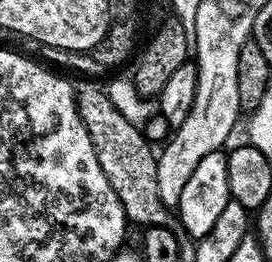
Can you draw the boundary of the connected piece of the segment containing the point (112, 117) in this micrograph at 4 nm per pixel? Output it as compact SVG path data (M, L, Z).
M85 84L81 88L80 85L76 94L81 121L87 126L87 134L91 134L91 146L95 146L99 166L103 166L107 182L111 182L111 190L115 190L115 194L119 194L119 202L123 202L126 221L138 220L141 226L169 224L170 209L159 198L157 152L154 145L146 140L138 125L129 122L112 105L104 87Z

